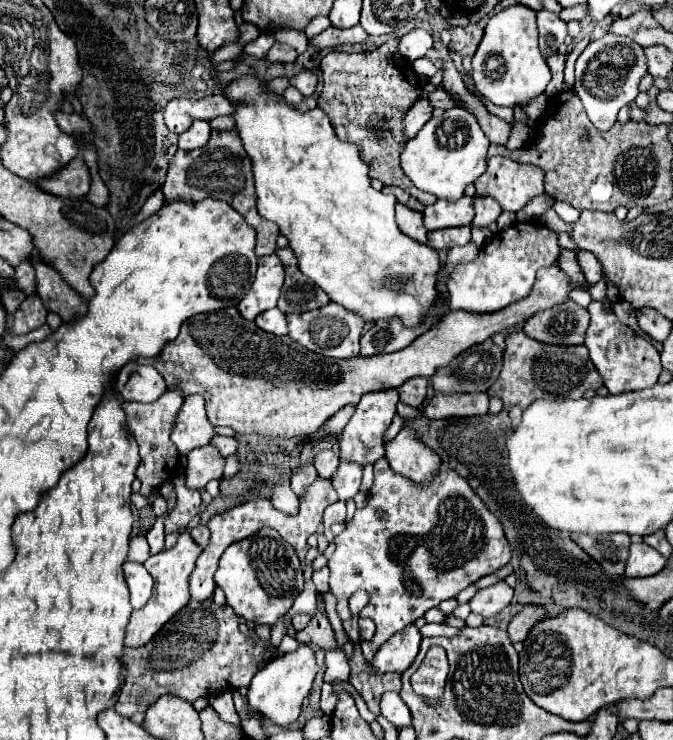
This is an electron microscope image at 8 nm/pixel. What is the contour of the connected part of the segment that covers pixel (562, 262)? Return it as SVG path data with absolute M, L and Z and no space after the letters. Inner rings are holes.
M562 249L560 251L560 257L558 257L558 265L564 273L568 273L568 277L572 277L582 289L586 289L586 281L584 281L584 275L578 267L578 261L576 261L576 253L570 251L570 249Z

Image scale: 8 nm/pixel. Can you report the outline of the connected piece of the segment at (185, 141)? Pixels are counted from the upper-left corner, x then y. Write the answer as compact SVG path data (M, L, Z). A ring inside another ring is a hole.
M194 121L192 127L186 133L180 135L178 147L184 149L184 151L200 149L200 147L204 147L208 143L210 133L212 133L212 129L210 129L210 125L206 121Z

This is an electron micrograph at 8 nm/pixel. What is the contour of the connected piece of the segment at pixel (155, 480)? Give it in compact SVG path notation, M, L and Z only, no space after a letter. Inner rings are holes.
M166 391L158 401L154 403L122 403L126 415L128 415L128 429L134 435L134 439L140 445L140 467L136 477L142 481L142 495L150 495L154 489L158 489L162 483L174 477L178 469L178 449L170 441L170 431L174 425L174 417L184 401L184 395L180 391Z

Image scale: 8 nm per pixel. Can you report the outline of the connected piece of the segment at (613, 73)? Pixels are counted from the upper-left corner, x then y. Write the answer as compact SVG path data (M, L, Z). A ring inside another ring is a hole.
M606 33L602 39L590 41L588 47L580 53L576 61L574 91L580 95L590 121L600 131L612 129L618 111L638 97L640 93L638 85L646 75L646 71L648 71L648 59L644 55L644 47L636 45L636 41L622 35Z

